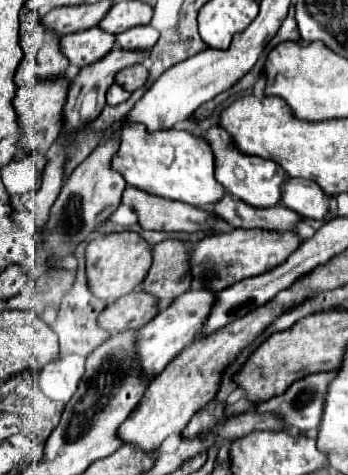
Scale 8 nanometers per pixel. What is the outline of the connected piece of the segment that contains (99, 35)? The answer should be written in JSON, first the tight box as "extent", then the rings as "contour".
{"extent":[59,27,115,69],"contour":[[[93,27],[81,33],[63,35],[59,45],[61,45],[61,53],[69,59],[69,63],[81,69],[85,65],[103,59],[103,55],[107,55],[113,49],[113,43],[115,43],[115,35],[109,35],[99,27]]]}

